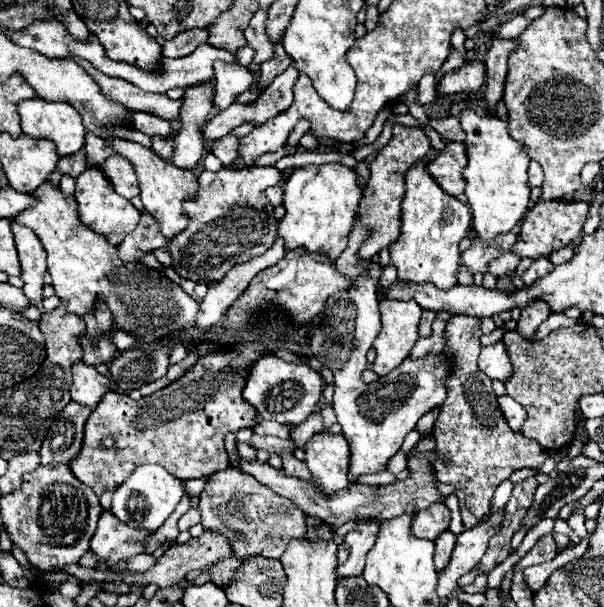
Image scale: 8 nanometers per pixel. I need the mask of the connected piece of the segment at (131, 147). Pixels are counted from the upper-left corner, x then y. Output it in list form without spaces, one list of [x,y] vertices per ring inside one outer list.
[[[114,138],[114,140],[106,140],[106,144],[120,156],[128,158],[134,166],[136,166],[136,176],[138,176],[138,182],[140,182],[140,198],[142,198],[142,204],[146,208],[146,212],[150,212],[158,224],[160,224],[160,230],[166,238],[172,238],[176,236],[176,232],[182,232],[184,226],[188,224],[184,212],[182,212],[182,200],[186,200],[188,196],[196,194],[198,190],[198,182],[196,182],[196,176],[192,170],[182,170],[182,168],[176,168],[174,164],[166,162],[164,158],[160,158],[154,150],[138,144],[138,142],[130,142],[130,140],[122,140],[122,138]]]

